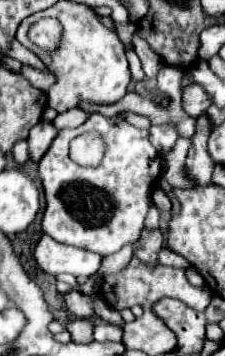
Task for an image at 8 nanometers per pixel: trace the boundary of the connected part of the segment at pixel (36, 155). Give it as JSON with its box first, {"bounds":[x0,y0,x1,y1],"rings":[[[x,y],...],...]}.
{"bounds":[27,120,57,162],"rings":[[[41,120],[31,128],[27,142],[29,142],[29,156],[33,162],[39,162],[43,158],[43,154],[49,150],[55,136],[57,136],[57,128],[51,122]]]}

